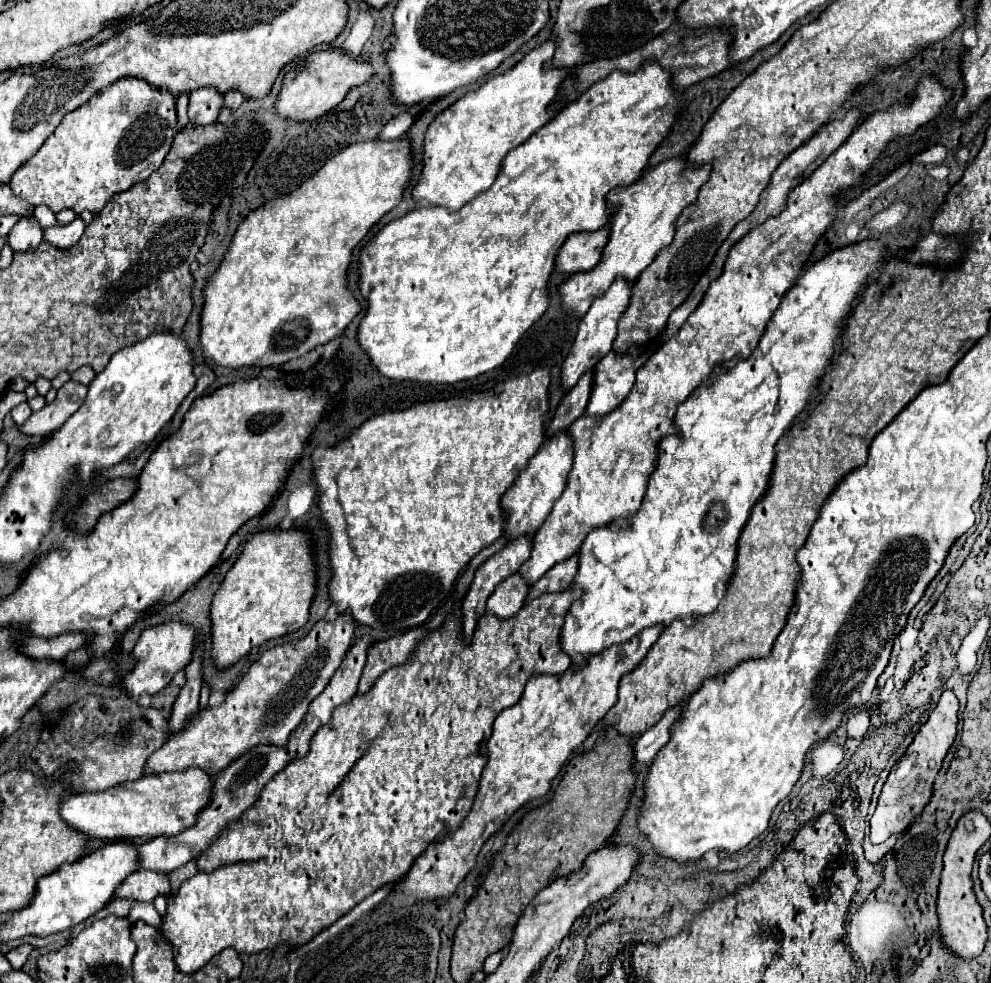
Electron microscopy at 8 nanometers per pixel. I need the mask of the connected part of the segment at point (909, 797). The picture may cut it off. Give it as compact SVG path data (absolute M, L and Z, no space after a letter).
M945 690L939 698L937 708L931 712L929 720L921 726L913 744L907 748L905 756L891 768L889 778L883 784L883 790L881 790L881 796L877 802L877 810L869 820L869 826L871 826L869 838L873 844L881 844L887 838L897 836L903 830L907 830L921 816L923 808L929 804L935 776L941 770L947 750L955 742L957 712L959 712L959 700L955 698L955 694L951 690Z

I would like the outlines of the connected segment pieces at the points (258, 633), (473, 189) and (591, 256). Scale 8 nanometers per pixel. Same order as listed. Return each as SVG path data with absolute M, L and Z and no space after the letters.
M265 530L255 534L225 574L219 590L211 602L211 660L217 670L225 670L237 664L251 648L263 646L265 642L291 634L291 626L305 626L309 618L311 598L315 594L315 566L309 548L309 536L301 530L285 530L275 534Z
M551 40L543 42L517 66L487 80L479 90L467 92L435 116L425 132L421 178L411 190L415 204L425 202L427 206L443 206L457 212L495 182L501 160L509 150L523 144L555 116L547 106L555 100L569 70L543 68L543 64L553 58L553 52L555 44Z
M607 228L571 234L555 258L555 272L571 276L591 270L599 262L605 244L607 244Z

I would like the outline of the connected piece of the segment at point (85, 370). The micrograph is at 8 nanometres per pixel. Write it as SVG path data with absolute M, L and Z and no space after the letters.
M81 366L81 368L77 368L77 372L71 374L71 378L73 378L75 382L81 382L81 384L87 386L87 384L95 378L95 372L93 372L93 368L89 368L89 366Z

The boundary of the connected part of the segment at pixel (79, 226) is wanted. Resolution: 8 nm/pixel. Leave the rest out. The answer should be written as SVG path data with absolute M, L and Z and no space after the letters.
M75 218L75 222L71 222L69 226L57 224L57 226L47 228L43 232L43 239L50 244L55 244L55 248L71 248L73 244L77 244L83 232L85 232L85 222L81 218Z

